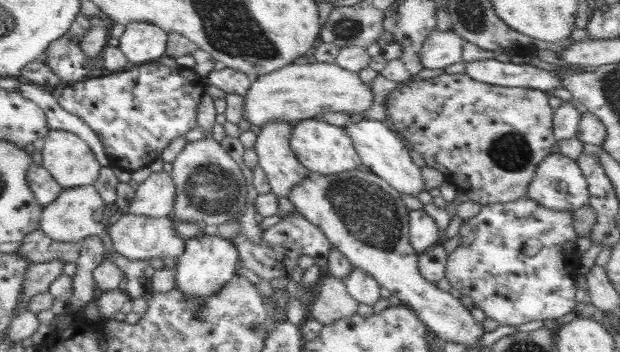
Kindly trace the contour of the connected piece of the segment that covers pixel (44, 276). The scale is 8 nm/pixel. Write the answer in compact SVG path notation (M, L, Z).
M51 260L43 263L34 263L27 272L23 281L23 293L21 303L17 308L28 309L29 300L38 293L47 292L54 279L63 274L65 261Z

